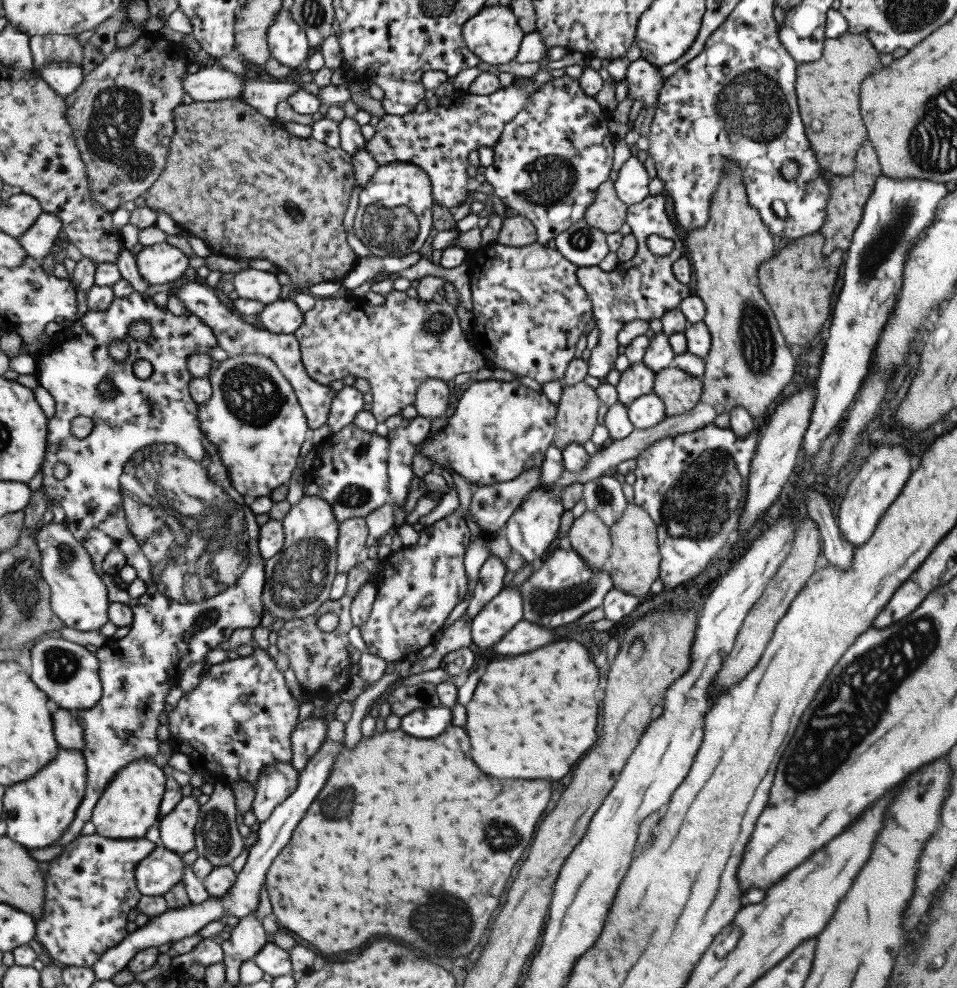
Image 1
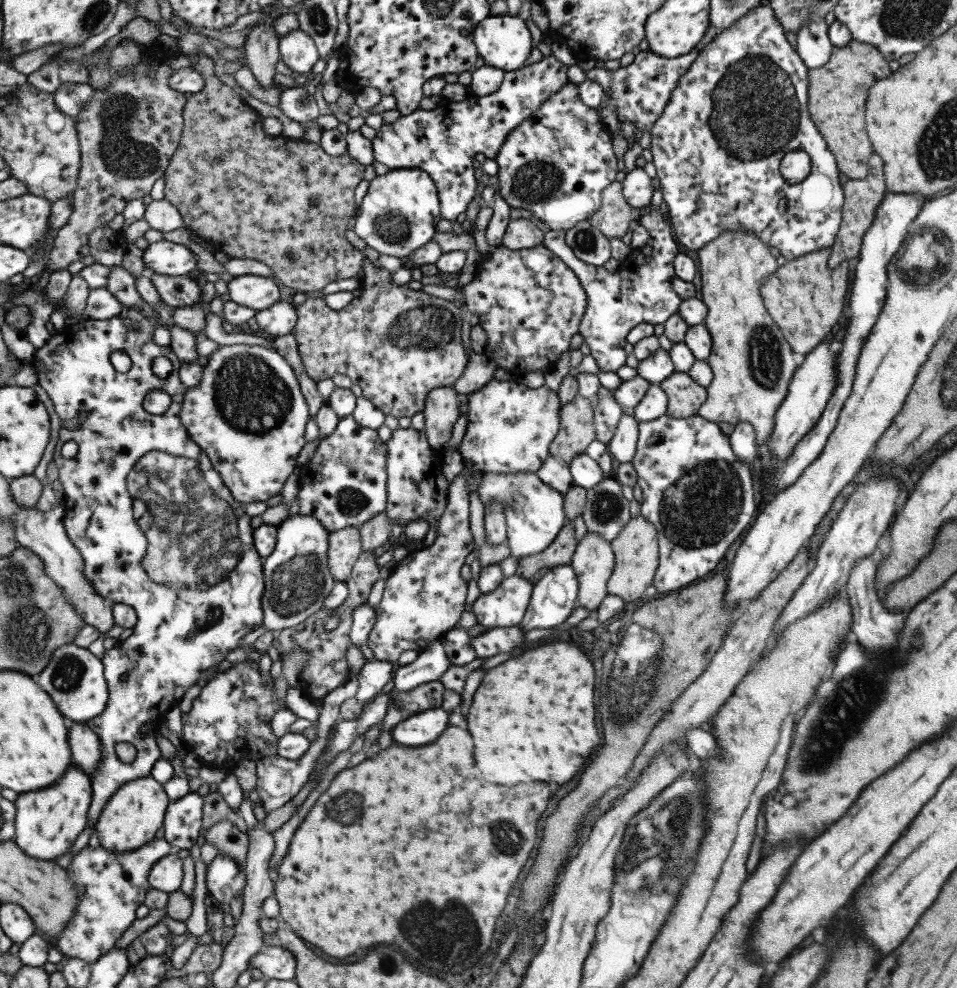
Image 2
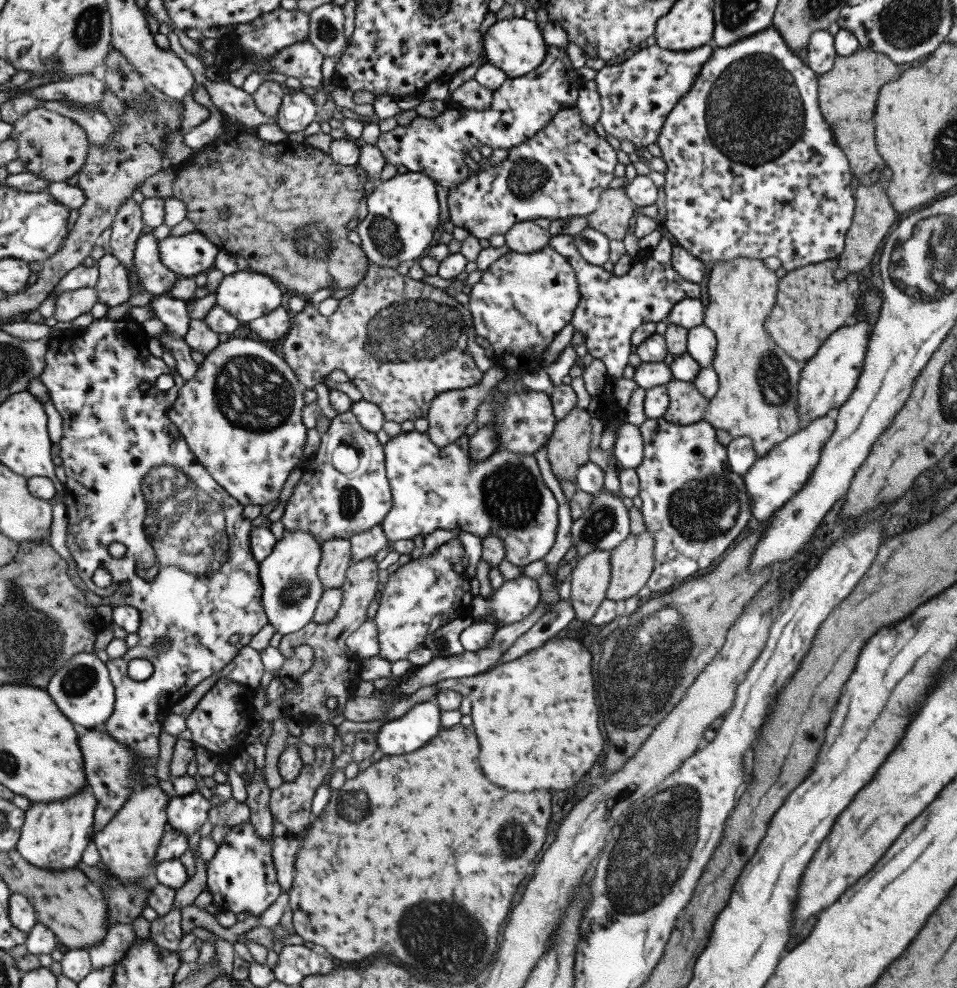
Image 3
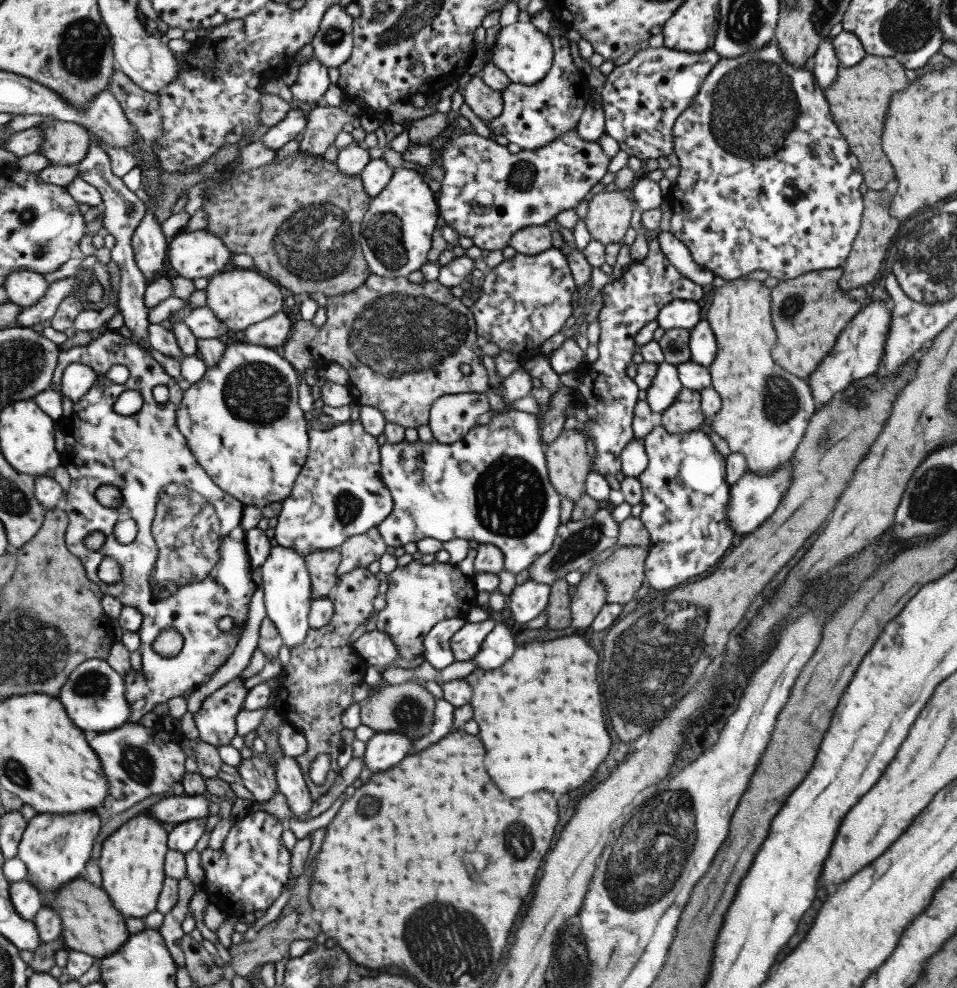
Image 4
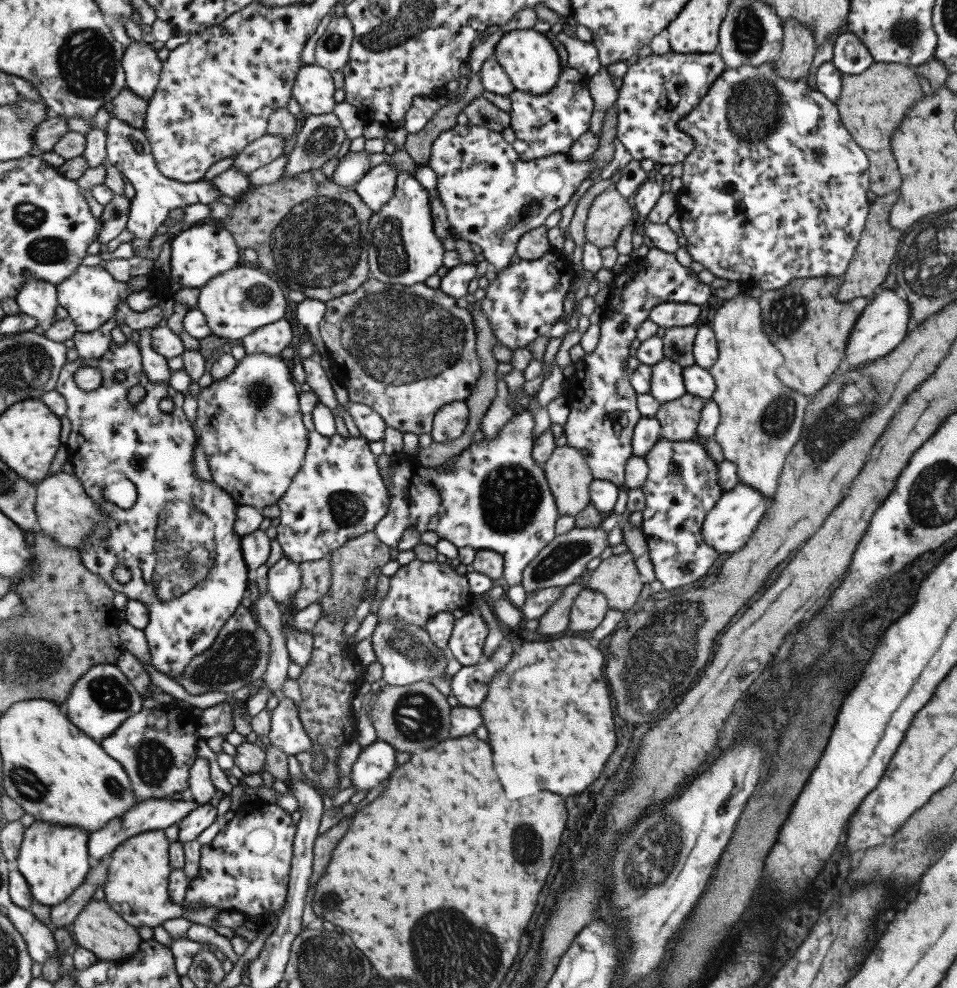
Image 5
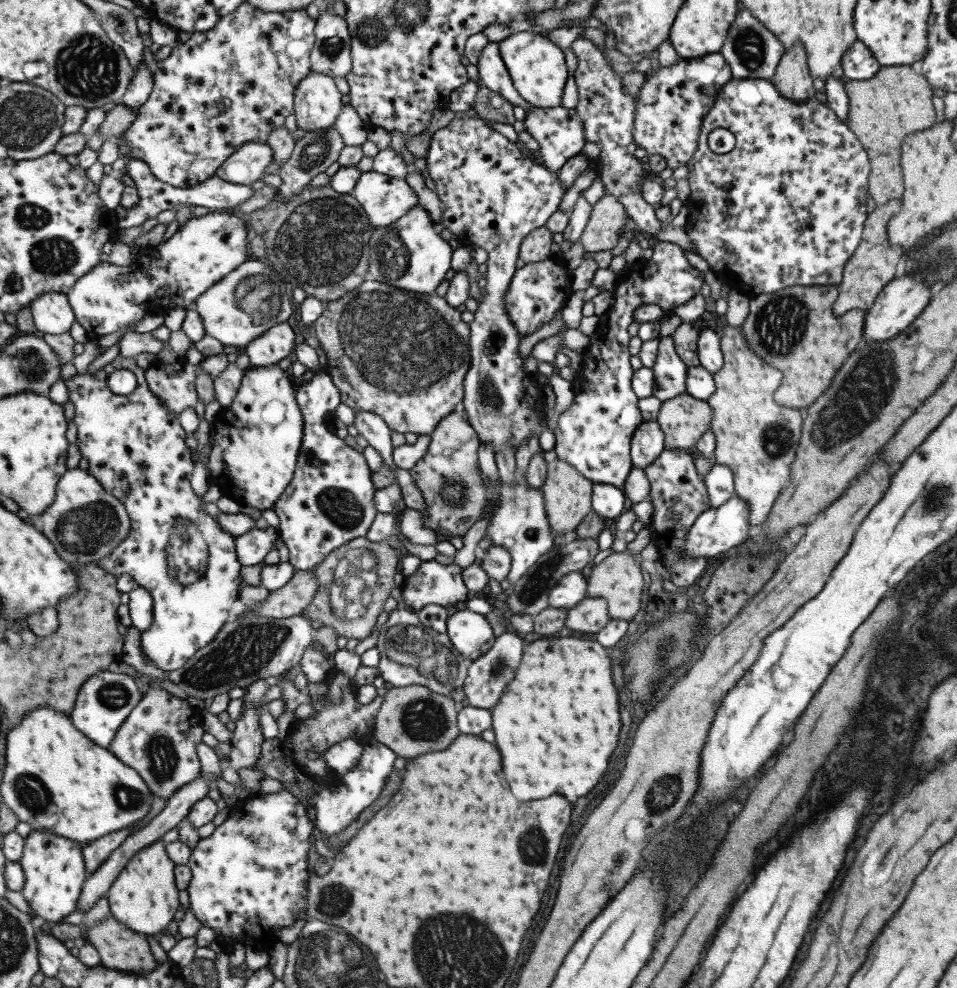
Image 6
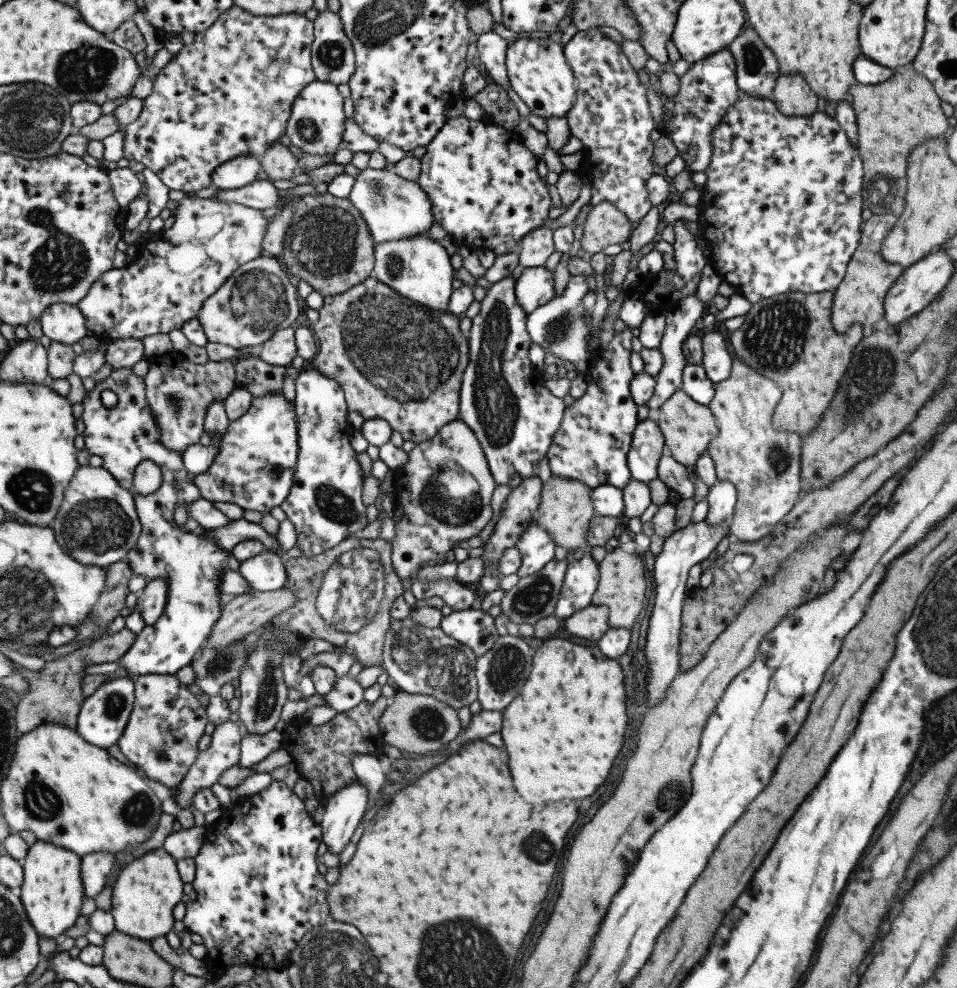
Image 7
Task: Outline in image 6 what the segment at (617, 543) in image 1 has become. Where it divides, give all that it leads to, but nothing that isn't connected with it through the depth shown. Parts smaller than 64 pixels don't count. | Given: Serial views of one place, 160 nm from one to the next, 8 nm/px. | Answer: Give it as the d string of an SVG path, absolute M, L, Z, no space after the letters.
M612 552L592 568L586 580L586 596L603 598L606 602L609 619L629 622L641 608L641 590L643 590L642 567L637 567L631 554Z

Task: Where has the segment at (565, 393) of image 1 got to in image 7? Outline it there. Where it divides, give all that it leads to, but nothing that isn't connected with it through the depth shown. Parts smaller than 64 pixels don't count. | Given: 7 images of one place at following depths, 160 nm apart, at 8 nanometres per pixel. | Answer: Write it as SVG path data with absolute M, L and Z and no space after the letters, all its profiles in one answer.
M551 475L542 484L540 496L535 516L536 523L541 530L548 532L555 546L562 546L572 553L575 548L587 545L585 535L590 518L595 513L590 501L590 488L579 480Z

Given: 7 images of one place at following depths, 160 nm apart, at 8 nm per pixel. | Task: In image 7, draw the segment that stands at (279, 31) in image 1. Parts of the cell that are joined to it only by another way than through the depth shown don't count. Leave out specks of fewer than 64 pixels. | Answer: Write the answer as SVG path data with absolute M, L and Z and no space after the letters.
M315 81L308 84L296 98L292 108L292 116L288 120L286 134L291 144L302 152L324 155L340 148L345 134L345 97L336 83Z

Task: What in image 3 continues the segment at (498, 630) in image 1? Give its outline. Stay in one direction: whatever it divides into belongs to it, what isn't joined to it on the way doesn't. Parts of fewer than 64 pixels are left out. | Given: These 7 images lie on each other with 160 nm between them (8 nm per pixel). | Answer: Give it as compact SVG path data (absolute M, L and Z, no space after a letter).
M520 574L516 578L504 580L488 597L478 594L472 604L472 616L481 619L490 614L503 624L511 625L533 612L538 602L536 581Z

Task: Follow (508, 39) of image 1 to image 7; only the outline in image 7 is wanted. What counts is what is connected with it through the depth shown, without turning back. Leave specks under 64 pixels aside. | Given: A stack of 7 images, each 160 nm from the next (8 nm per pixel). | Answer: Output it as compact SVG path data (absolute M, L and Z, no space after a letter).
M514 39L506 48L504 63L510 88L529 108L531 114L541 118L559 118L565 116L572 107L576 82L556 39Z

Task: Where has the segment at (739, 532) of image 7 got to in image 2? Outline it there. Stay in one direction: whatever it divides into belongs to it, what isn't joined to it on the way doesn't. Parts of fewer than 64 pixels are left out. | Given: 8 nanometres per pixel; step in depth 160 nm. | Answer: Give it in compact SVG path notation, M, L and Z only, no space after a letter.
M725 229L697 250L697 262L701 279L699 292L706 306L702 325L709 331L712 340L709 356L705 360L712 370L712 380L706 388L705 400L697 407L696 415L709 422L728 422L733 426L737 421L748 422L754 428L757 446L767 444L774 427L775 411L787 394L791 377L798 367L788 342L783 340L779 327L773 324L761 304L759 288L763 280L778 268L776 259L753 231Z

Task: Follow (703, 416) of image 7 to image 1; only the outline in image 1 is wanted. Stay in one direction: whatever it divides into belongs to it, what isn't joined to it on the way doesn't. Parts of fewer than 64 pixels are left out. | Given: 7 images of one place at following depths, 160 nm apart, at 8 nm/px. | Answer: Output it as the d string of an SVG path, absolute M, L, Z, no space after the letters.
M669 366L654 374L652 392L664 404L665 416L672 417L696 405L700 400L702 382L680 368Z

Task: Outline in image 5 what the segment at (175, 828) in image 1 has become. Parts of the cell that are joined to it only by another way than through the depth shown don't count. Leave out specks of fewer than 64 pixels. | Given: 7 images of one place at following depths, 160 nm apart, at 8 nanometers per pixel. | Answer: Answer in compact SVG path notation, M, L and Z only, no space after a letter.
M188 796L177 801L173 801L168 798L150 799L149 801L140 802L131 810L128 810L128 812L122 817L116 818L108 825L103 826L102 829L91 833L91 837L89 839L89 856L91 856L91 859L94 862L107 859L116 851L116 848L119 845L122 845L128 838L152 830L169 828L169 826L173 826L173 824L178 825L180 821L183 821L184 818L188 816L188 814L191 814L193 810L199 807L200 803L193 799L189 799Z

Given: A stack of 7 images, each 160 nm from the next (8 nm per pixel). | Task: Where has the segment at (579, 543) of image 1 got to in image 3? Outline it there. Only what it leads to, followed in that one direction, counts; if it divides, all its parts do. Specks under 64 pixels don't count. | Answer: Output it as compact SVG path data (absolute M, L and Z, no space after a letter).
M597 549L576 560L570 570L570 603L575 620L589 622L599 603L606 599L610 579L610 551Z

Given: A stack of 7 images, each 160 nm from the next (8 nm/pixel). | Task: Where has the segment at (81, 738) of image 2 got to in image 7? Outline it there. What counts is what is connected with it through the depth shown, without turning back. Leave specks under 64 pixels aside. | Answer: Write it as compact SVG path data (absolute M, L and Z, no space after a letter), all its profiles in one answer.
M144 674L136 680L136 705L124 737L118 745L125 757L141 769L140 773L168 788L171 787L171 790L176 789L199 758L200 741L205 737L207 722L209 717L206 706L201 706L201 702L189 691L187 684L182 684L176 675Z

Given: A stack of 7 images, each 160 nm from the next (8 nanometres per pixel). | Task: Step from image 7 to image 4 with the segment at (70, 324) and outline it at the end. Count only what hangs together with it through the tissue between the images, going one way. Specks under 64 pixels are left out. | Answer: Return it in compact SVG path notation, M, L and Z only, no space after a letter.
M17 269L5 282L4 289L9 300L23 305L23 308L29 308L47 296L49 286L51 283L49 284L41 274L29 269Z

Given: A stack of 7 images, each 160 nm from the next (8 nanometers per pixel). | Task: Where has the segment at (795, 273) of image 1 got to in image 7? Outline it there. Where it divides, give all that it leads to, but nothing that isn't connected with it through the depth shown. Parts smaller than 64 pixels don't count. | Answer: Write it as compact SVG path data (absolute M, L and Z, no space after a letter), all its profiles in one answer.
M832 292L775 294L754 302L743 316L743 324L737 330L731 331L730 343L734 354L753 370L757 370L757 374L763 374L765 378L777 382L777 386L781 388L781 400L777 402L772 418L772 425L776 431L797 432L801 438L817 424L817 418L829 404L839 378L849 367L852 350L863 338L859 324L851 324L841 334L833 332L830 324L831 303Z

